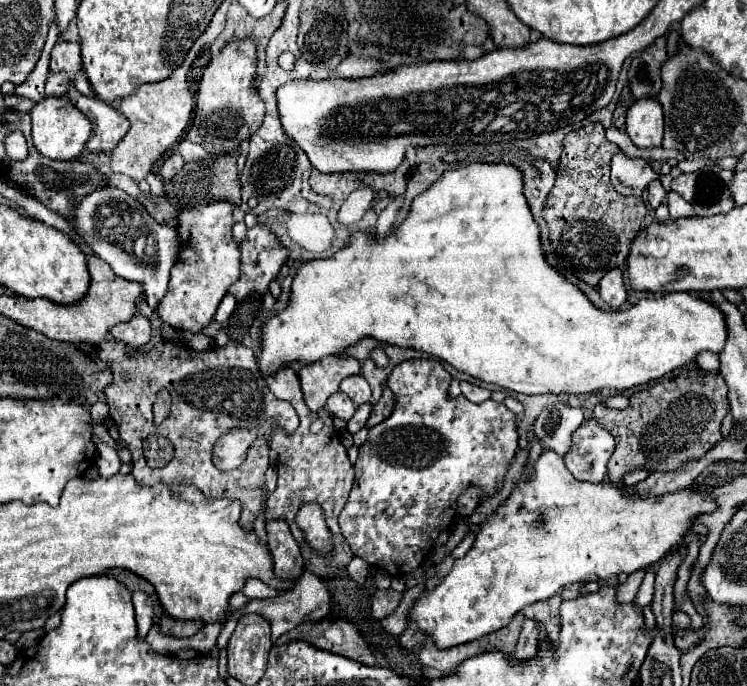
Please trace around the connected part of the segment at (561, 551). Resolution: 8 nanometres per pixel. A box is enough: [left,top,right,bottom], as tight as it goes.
[408,451,716,649]

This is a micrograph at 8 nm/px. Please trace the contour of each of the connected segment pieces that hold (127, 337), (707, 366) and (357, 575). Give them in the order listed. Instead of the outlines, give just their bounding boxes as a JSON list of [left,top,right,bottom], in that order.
[[110,313,152,347],[696,351,720,371],[346,557,368,583]]

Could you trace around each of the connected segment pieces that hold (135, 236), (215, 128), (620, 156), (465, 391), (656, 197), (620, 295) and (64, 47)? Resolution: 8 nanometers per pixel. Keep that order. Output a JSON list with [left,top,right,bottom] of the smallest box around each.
[[68,187,180,309],[186,39,266,155],[612,151,656,195],[460,383,490,403],[648,179,666,209],[598,267,628,309],[50,41,82,79]]

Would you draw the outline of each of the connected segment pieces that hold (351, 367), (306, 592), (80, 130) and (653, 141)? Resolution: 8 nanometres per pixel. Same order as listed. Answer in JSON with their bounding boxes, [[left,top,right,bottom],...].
[[298,357,360,411],[240,571,332,643],[30,97,92,161],[626,97,664,147]]

